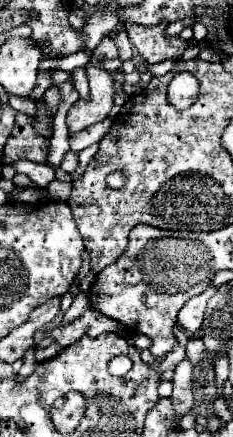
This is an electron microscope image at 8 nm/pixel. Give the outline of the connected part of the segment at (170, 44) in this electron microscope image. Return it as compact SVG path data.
M126 22L126 32L130 36L130 42L136 46L136 50L140 52L140 56L150 62L162 62L166 58L180 58L186 42L180 40L178 36L174 38L164 38L164 28L168 24L156 24L156 26L144 26L134 24L133 22Z

